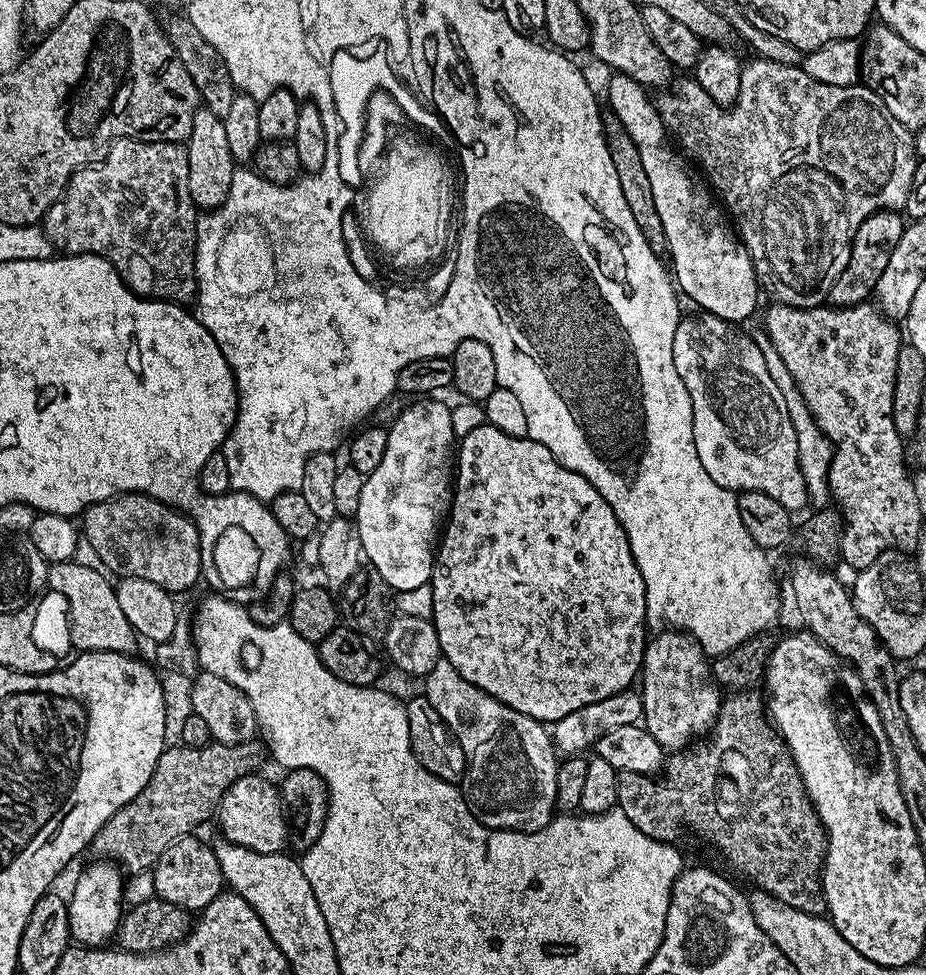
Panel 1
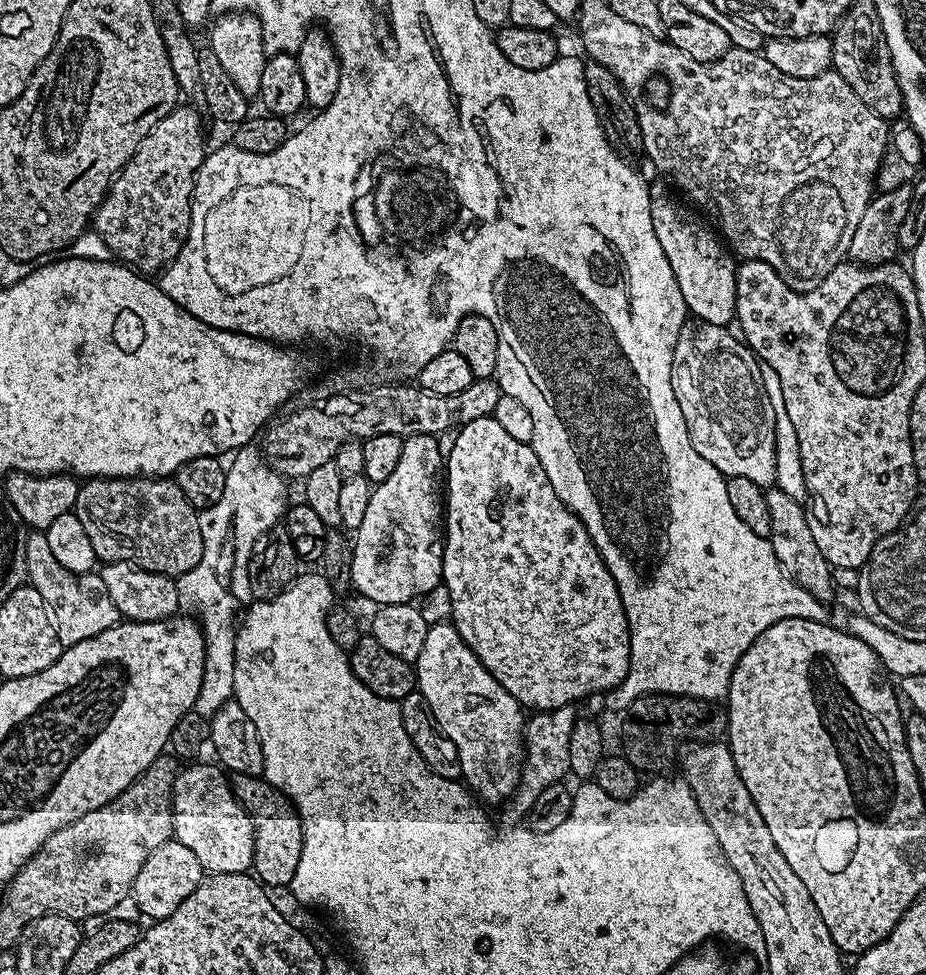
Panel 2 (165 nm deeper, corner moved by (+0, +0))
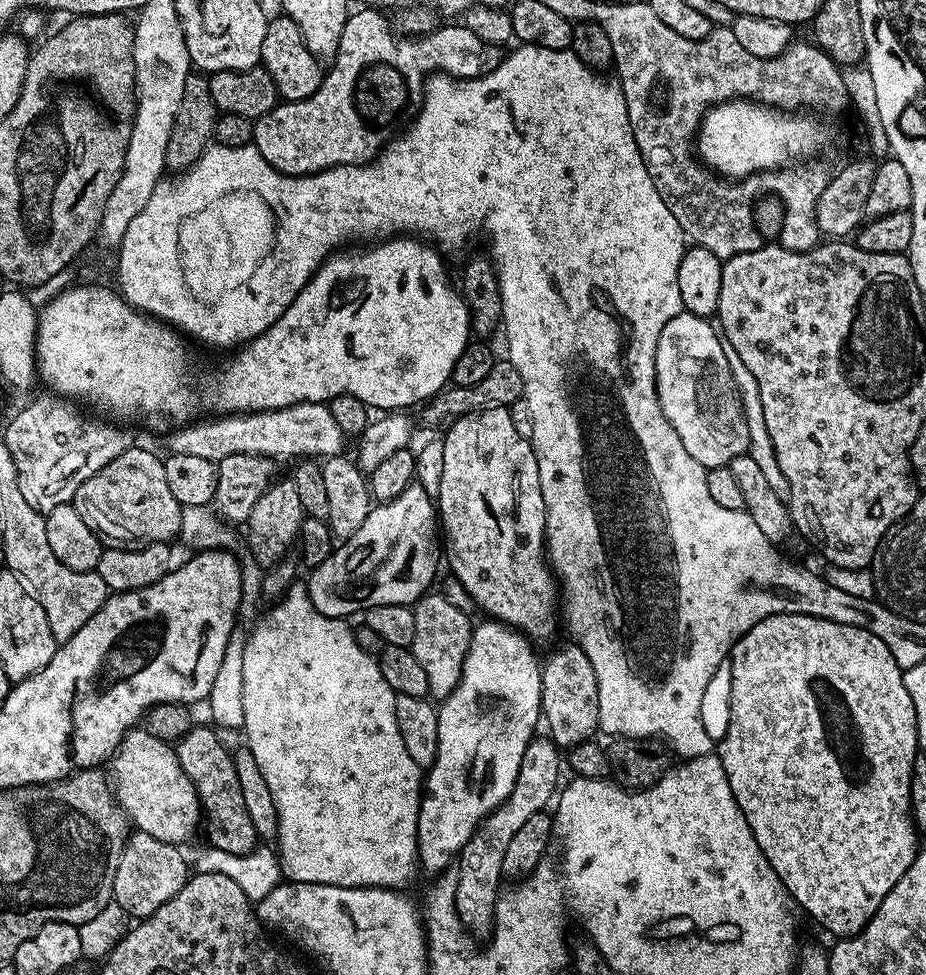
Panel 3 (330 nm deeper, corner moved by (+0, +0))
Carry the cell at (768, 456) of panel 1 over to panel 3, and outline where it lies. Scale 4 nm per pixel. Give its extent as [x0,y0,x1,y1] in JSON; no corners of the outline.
[656,311,750,468]

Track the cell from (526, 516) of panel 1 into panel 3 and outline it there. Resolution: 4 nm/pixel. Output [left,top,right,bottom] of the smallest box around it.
[438,408,558,638]

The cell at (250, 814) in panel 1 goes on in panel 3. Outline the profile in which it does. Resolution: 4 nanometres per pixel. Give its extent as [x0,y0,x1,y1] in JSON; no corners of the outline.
[110,728,203,846]

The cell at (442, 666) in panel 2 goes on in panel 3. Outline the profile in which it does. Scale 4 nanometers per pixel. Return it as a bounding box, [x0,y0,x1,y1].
[411,595,474,698]

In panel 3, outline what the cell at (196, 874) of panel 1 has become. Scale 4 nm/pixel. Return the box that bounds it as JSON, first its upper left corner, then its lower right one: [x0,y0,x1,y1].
[112,831,190,918]

